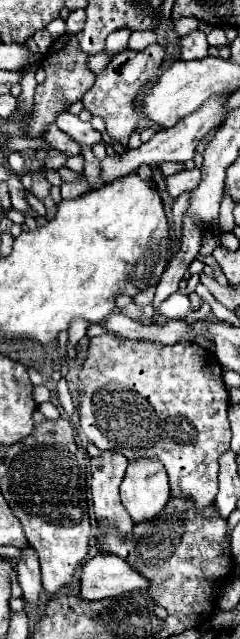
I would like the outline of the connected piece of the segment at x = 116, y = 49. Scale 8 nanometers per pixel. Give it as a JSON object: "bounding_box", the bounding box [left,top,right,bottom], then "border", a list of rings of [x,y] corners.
{"bounding_box":[105,28,131,56],"border":[[[123,28],[123,30],[119,30],[119,32],[113,32],[113,34],[107,38],[107,42],[105,42],[105,52],[107,52],[109,56],[115,56],[115,54],[127,50],[129,34],[131,34],[129,28]]]}

